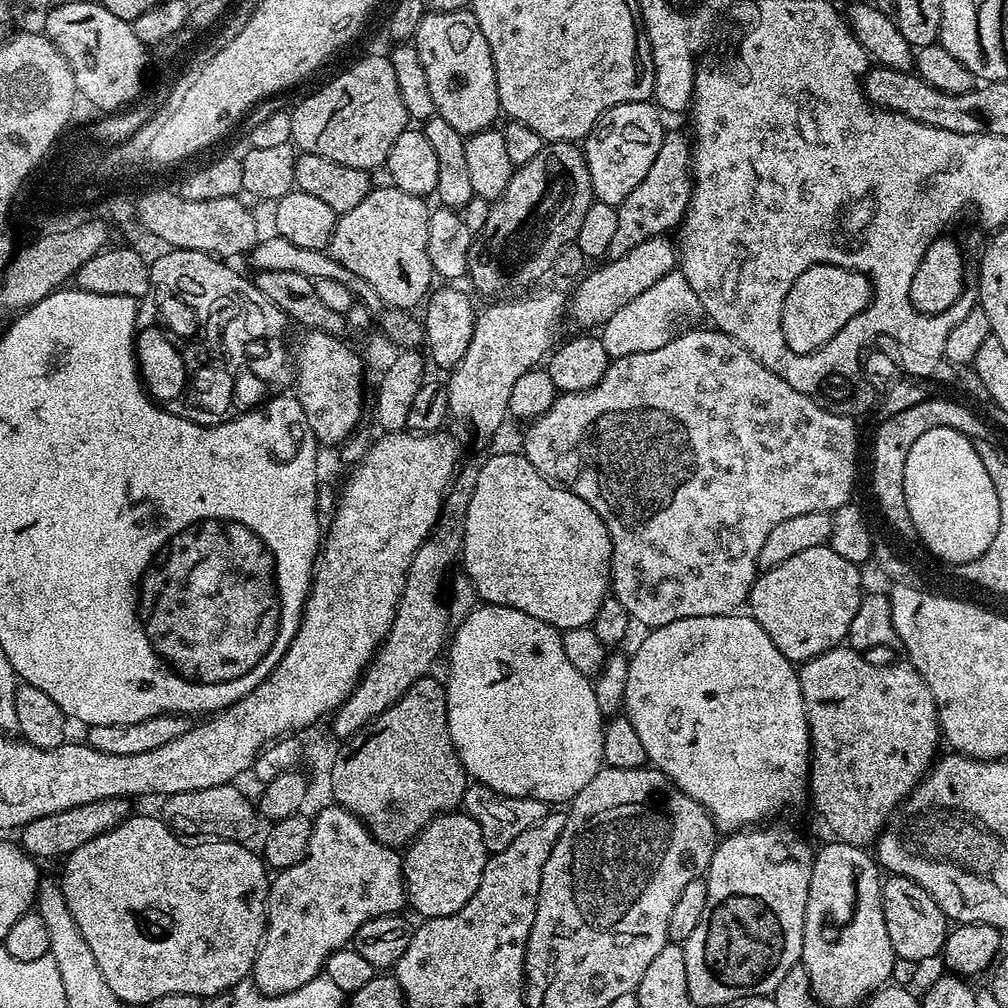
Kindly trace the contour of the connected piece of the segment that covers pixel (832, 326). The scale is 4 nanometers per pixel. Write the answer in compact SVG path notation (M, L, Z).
M812 264L791 284L783 302L782 332L787 346L798 354L816 352L871 299L872 286L867 276L833 264Z

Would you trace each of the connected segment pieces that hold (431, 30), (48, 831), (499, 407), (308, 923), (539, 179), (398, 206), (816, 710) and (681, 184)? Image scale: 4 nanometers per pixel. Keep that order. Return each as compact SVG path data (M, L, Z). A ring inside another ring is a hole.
M471 10L429 11L418 26L414 43L426 70L437 116L446 118L447 124L465 138L493 127L495 120L501 119L494 58L486 34L482 34L482 26L478 26Z
M115 796L102 798L98 802L86 802L70 810L46 814L42 818L34 818L34 822L19 829L18 843L29 856L39 858L41 861L48 860L51 856L67 857L68 853L78 850L78 846L86 846L90 838L98 838L98 834L106 834L114 830L114 826L118 826L133 815L134 808L128 804L131 803L125 797Z
M540 292L537 296L524 294L521 300L504 298L501 304L492 304L488 309L481 311L476 318L474 334L470 337L470 347L462 362L451 369L450 378L447 377L448 386L448 411L451 419L461 420L469 424L480 436L492 436L504 424L504 419L509 419L508 403L510 390L514 382L526 374L526 370L537 367L553 351L556 340L556 327L560 319L566 316L566 296L560 292Z
M331 806L332 808L324 808L312 820L312 833L310 834L310 842L308 843L308 855L302 858L302 862L298 862L289 868L279 869L271 877L268 886L268 923L264 926L264 939L260 942L260 949L256 955L256 960L252 964L250 979L255 985L255 989L266 996L280 996L290 994L291 991L298 990L316 976L321 975L324 970L324 963L327 962L331 952L337 952L339 948L347 948L351 945L354 934L358 930L358 926L362 926L362 922L366 922L370 918L378 918L379 916L391 916L401 911L400 907L405 907L406 893L404 890L404 865L402 856L395 848L385 848L382 842L374 839L368 829L364 827L364 823L356 818L354 814L350 814L344 808L339 806Z
M570 140L545 143L542 151L530 158L530 162L519 165L513 171L510 186L506 186L506 190L491 205L485 228L472 242L467 279L472 280L473 286L480 292L512 294L515 288L531 289L528 287L535 280L552 272L558 250L575 241L578 230L582 230L582 218L586 218L586 210L590 210L593 202L590 170L586 166L581 145Z
M395 186L387 187L373 187L354 210L337 219L330 255L342 262L346 270L358 274L358 278L366 278L387 307L412 310L415 304L425 303L433 287L430 250L426 250L430 208L424 205L427 203L423 196L406 194L406 190L398 190Z
M841 646L831 648L822 654L818 654L813 660L805 660L799 665L800 689L804 699L804 709L808 719L808 733L812 739L812 754L810 767L808 769L808 787L810 789L810 804L816 807L816 812L824 816L824 824L833 832L835 839L841 844L853 844L859 848L871 845L876 837L880 835L885 824L888 823L893 812L904 803L904 800L917 784L924 779L929 768L937 759L936 747L941 747L942 737L940 735L940 719L934 702L934 694L930 694L930 686L918 674L918 670L910 663L904 664L871 664L867 655L861 654L854 648Z
M672 130L665 131L662 146L658 150L658 155L654 157L654 162L651 164L649 172L646 173L646 178L642 178L642 182L638 182L638 186L634 186L634 190L630 190L630 194L626 194L626 198L616 208L616 213L618 214L618 231L614 233L614 239L608 247L608 260L622 258L622 254L630 254L630 250L634 250L634 246L638 246L655 236L663 236L671 233L671 228L673 231L679 225L680 221L683 220L684 211L688 209L688 203L692 197L690 140L685 133L684 136L680 132L672 132Z

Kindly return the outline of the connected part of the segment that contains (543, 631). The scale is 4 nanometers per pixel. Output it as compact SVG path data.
M481 603L473 608L464 620L455 625L450 636L450 643L446 648L446 660L447 656L448 680L446 679L444 689L448 703L448 729L462 766L475 783L490 786L490 790L501 792L507 796L534 798L549 806L560 806L563 800L564 803L570 802L576 797L582 790L582 786L586 786L586 782L590 782L590 778L594 778L594 774L598 774L598 770L604 764L602 738L604 737L606 717L598 710L598 698L594 698L592 689L593 681L589 677L583 676L574 666L574 662L570 662L570 658L566 658L566 649L562 647L561 629L542 622L542 618L522 614L522 610L514 610L510 606Z

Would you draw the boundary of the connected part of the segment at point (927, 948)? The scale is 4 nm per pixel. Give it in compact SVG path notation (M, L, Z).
M889 875L883 881L882 906L886 918L886 934L890 934L890 946L902 960L932 960L944 951L944 940L950 931L950 921L943 910L910 878Z

